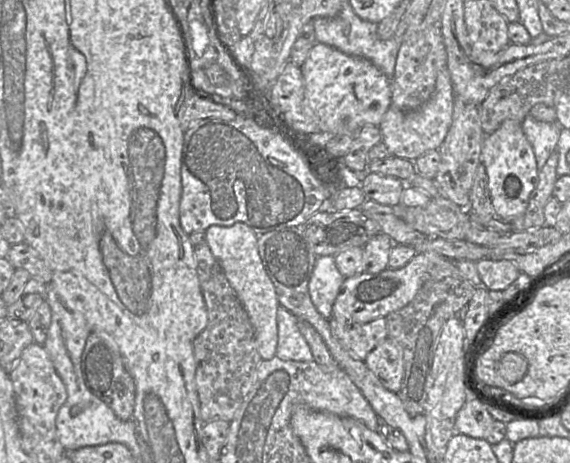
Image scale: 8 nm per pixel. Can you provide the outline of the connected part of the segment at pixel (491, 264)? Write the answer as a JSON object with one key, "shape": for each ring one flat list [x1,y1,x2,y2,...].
{"shape":[[481,259,475,264,480,281,487,290,505,290,521,273,508,260]]}

